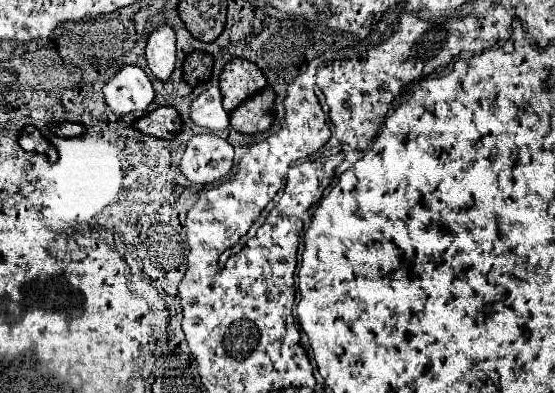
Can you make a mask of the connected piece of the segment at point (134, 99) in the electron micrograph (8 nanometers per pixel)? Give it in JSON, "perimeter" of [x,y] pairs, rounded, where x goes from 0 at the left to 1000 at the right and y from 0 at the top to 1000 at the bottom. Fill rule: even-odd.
{"perimeter":[[[220,168],[184,224],[187,254],[205,290],[256,285],[277,254],[270,198],[252,168]]]}

